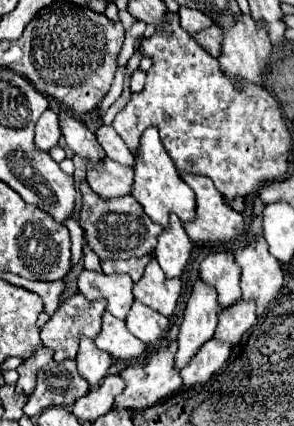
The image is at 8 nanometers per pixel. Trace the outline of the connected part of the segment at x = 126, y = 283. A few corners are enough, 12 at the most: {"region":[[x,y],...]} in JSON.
{"region":[[84,269],[78,291],[106,299],[106,311],[118,319],[134,301],[132,279],[124,273]]}

